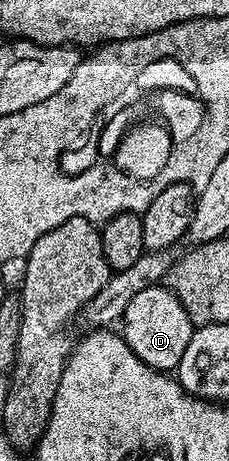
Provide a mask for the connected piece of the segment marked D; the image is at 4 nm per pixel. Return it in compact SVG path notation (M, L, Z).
M166 285L141 289L141 293L137 293L129 305L125 305L121 320L121 334L129 349L133 349L133 353L137 353L145 365L164 373L174 372L178 368L195 328L196 324L191 322L189 313L185 313L181 301Z

